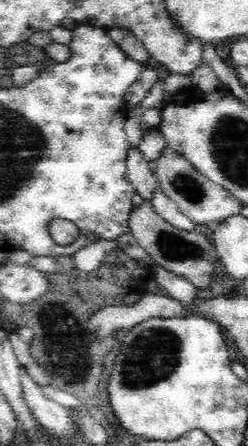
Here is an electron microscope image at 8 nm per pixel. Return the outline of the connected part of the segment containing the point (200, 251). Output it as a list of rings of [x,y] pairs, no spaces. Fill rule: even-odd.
[[[147,200],[132,209],[129,227],[138,244],[154,260],[152,268],[163,267],[168,271],[173,271],[176,275],[189,279],[198,289],[207,287],[211,283],[217,265],[223,271],[219,254],[217,254],[214,244],[205,235],[173,227],[155,211],[152,203]]]

